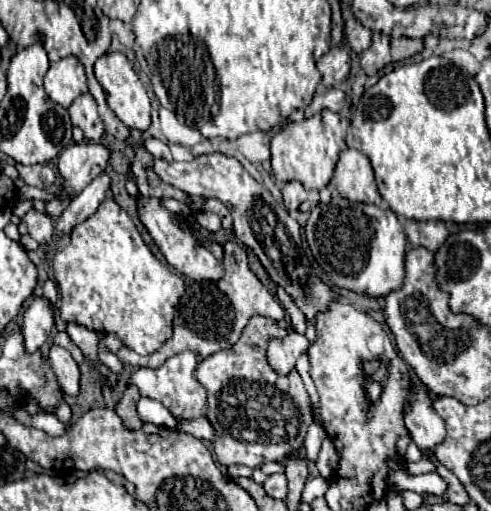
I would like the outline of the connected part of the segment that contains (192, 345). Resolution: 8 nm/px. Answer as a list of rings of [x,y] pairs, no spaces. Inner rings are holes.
[[[229,241],[223,245],[223,277],[219,281],[193,281],[187,285],[185,295],[179,299],[179,305],[175,307],[175,319],[173,319],[173,335],[163,343],[163,347],[151,355],[137,355],[127,345],[123,345],[117,353],[117,357],[123,363],[129,363],[133,367],[159,367],[165,363],[165,359],[181,353],[181,351],[195,351],[201,357],[209,357],[217,351],[229,349],[237,343],[241,337],[243,327],[253,315],[263,315],[271,319],[283,319],[285,311],[279,305],[279,301],[267,291],[267,287],[257,279],[257,275],[249,269],[245,247],[237,241]]]

